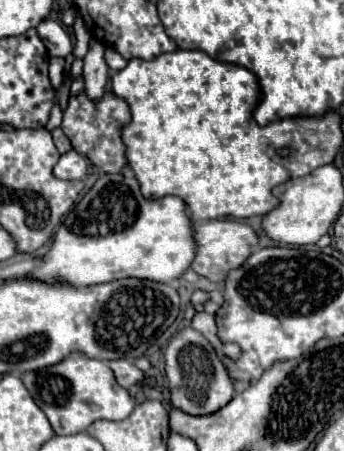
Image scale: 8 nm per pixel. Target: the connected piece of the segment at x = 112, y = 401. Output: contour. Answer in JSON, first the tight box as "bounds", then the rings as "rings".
{"bounds":[22,351,134,435],"rings":[[[72,351],[58,365],[46,371],[30,371],[22,375],[24,387],[30,391],[34,403],[44,411],[56,435],[74,435],[86,431],[86,427],[96,419],[122,421],[134,409],[134,399],[126,389],[122,389],[106,365],[106,361],[90,359],[82,351]]]}

